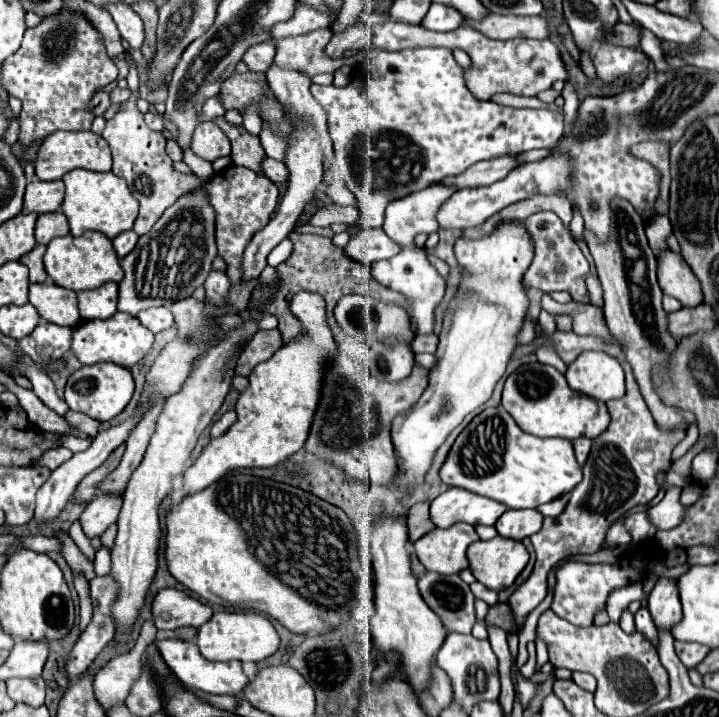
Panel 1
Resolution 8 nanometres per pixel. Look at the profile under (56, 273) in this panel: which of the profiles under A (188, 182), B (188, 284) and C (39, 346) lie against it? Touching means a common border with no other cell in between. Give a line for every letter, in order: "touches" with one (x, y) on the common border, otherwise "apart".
A: apart
B: touches (122, 270)
C: apart

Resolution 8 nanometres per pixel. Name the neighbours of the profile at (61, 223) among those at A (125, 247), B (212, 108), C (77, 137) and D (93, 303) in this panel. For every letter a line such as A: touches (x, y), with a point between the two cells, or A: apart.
A: apart
B: apart
C: apart
D: apart

